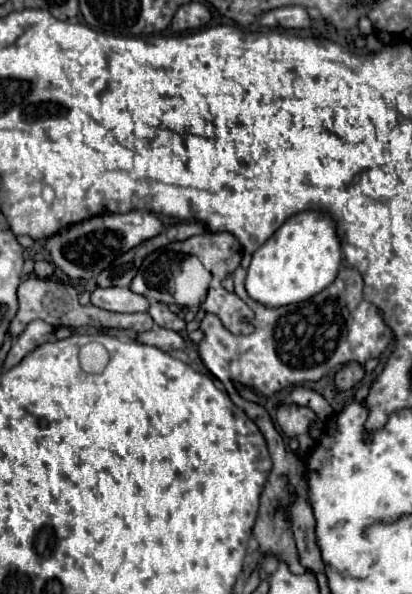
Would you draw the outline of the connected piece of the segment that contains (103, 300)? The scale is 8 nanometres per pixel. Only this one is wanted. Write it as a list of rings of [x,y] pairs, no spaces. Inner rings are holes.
[[[97,287],[91,293],[91,303],[95,307],[117,313],[137,313],[149,309],[149,299],[133,293],[129,287]]]

